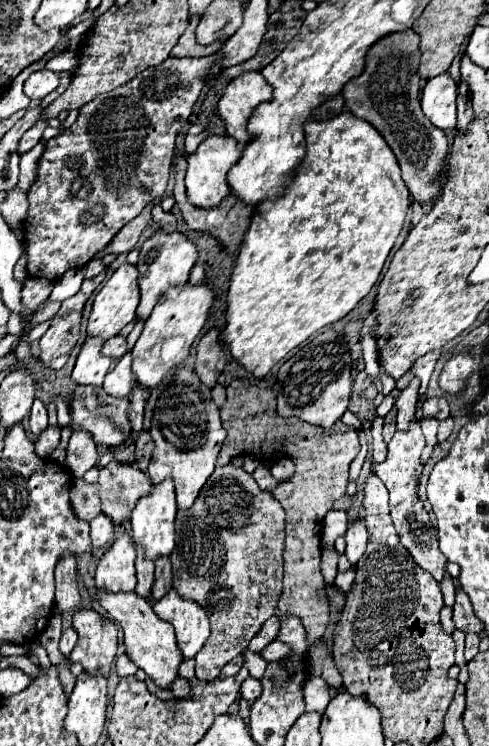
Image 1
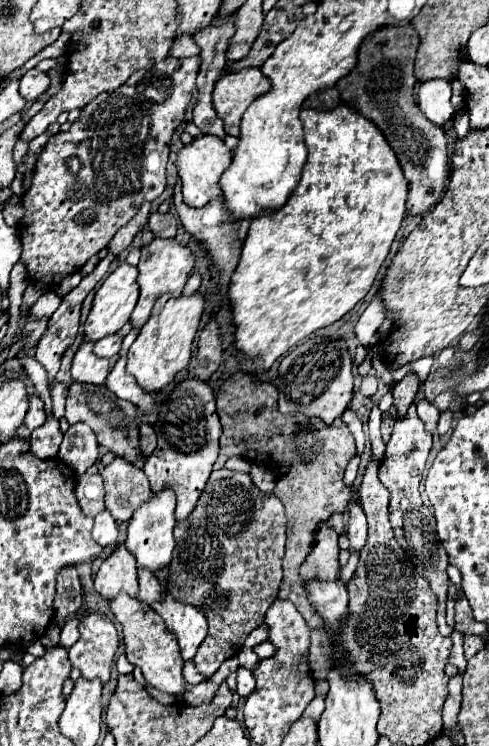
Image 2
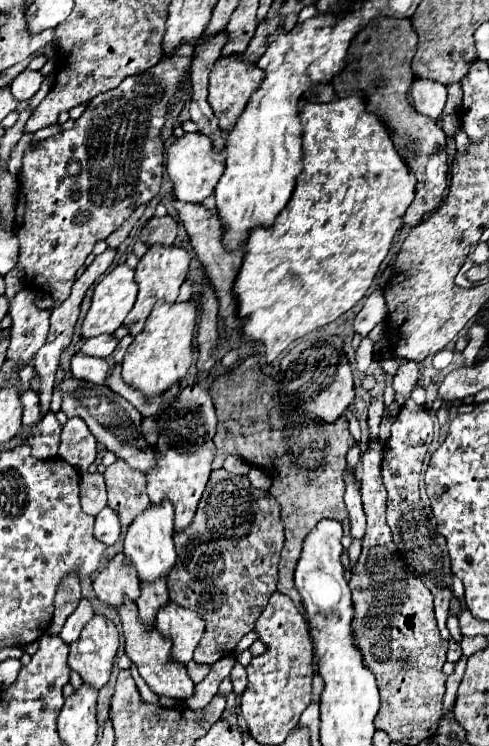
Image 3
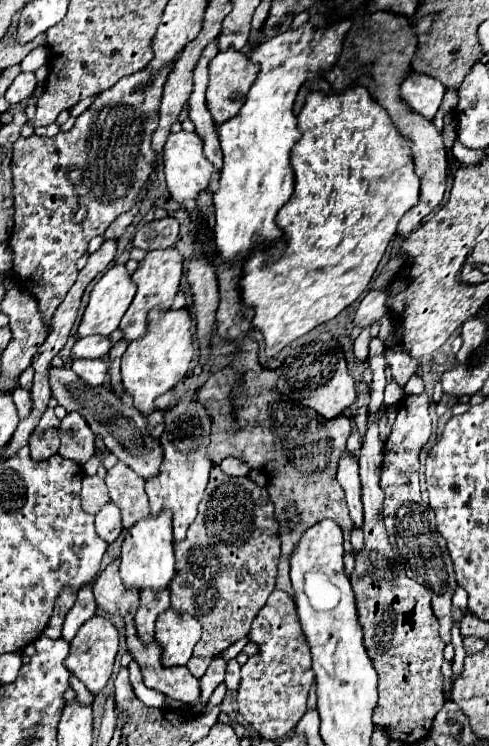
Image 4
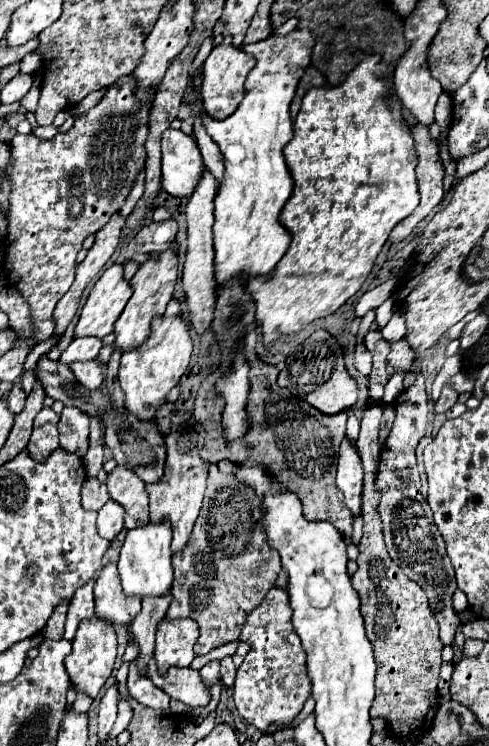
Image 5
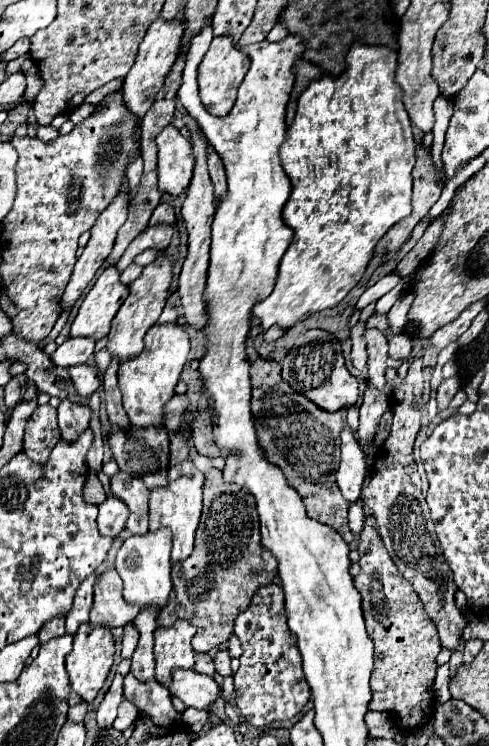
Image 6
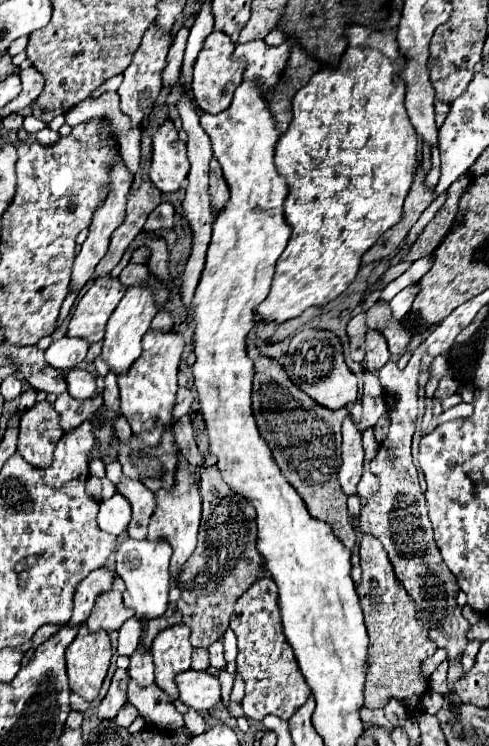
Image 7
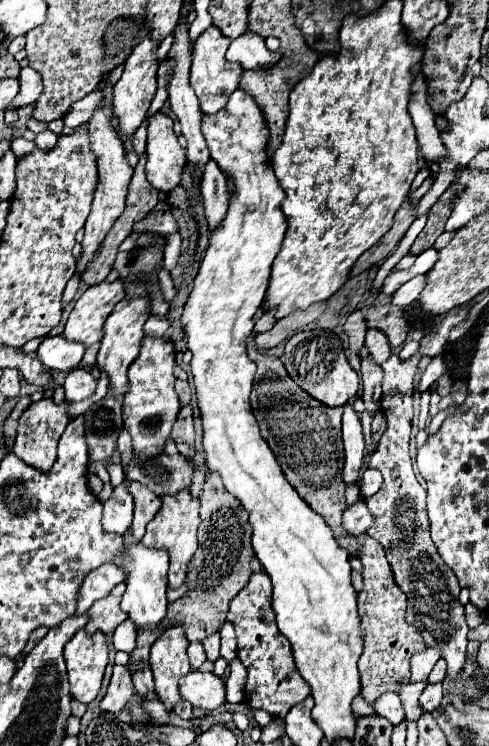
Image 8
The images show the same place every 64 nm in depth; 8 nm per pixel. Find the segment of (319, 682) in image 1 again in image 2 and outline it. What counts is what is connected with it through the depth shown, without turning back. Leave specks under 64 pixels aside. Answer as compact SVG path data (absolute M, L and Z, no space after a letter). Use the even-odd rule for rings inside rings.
M314 696L314 700L308 704L308 708L304 710L304 718L312 718L312 720L318 720L320 714L324 712L324 696Z

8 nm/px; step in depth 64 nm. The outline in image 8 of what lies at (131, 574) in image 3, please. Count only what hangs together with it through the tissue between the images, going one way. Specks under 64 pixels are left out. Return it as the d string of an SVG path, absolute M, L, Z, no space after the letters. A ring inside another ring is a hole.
M116 584L112 588L112 592L98 600L96 604L92 604L92 608L88 610L90 620L86 624L86 632L88 636L92 636L94 632L104 632L104 634L112 634L116 630L118 624L122 624L128 616L120 610L120 600L124 594L126 586L124 584Z

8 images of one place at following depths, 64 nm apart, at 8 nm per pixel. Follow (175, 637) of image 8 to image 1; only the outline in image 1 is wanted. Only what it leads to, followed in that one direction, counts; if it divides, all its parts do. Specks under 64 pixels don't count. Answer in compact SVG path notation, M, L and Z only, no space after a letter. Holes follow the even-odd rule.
M170 590L160 600L154 600L152 608L162 620L174 626L176 640L184 658L194 658L210 636L208 614L204 608L192 600L180 598L174 590Z

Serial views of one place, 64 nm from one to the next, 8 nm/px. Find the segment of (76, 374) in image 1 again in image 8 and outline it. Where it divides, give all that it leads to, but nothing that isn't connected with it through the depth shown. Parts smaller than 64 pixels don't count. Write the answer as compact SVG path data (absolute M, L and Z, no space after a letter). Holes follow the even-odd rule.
M76 368L66 376L64 382L64 394L68 402L80 402L90 398L96 392L96 378L84 370L84 368Z

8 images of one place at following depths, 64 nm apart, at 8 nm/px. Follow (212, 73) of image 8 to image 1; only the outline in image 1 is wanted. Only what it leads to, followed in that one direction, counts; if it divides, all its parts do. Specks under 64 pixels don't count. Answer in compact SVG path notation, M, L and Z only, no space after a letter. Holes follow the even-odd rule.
M244 72L224 88L218 100L218 116L226 122L228 136L240 144L248 142L246 122L254 106L272 100L272 86L260 72Z

